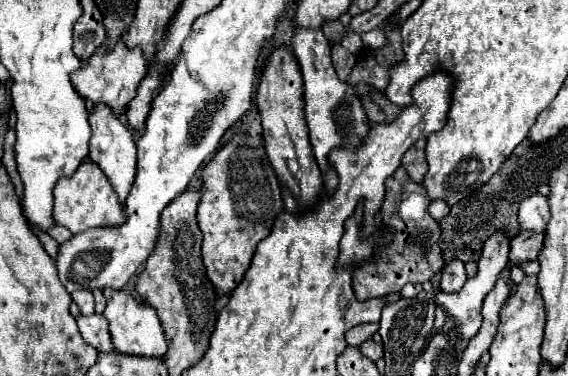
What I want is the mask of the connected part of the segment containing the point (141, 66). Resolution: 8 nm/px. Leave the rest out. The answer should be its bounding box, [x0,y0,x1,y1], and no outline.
[70,39,146,115]

